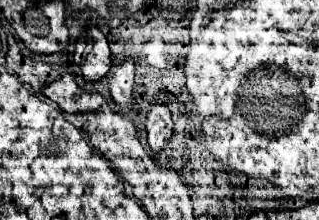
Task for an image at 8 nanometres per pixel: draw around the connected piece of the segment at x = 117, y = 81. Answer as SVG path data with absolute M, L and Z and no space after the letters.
M126 58L126 60L118 62L118 64L112 64L112 68L110 68L110 72L106 74L106 78L108 78L108 82L110 82L110 94L112 94L114 102L116 102L116 104L120 104L120 106L130 106L130 108L136 108L136 106L132 106L132 86L134 86L134 60L132 60L132 58Z

